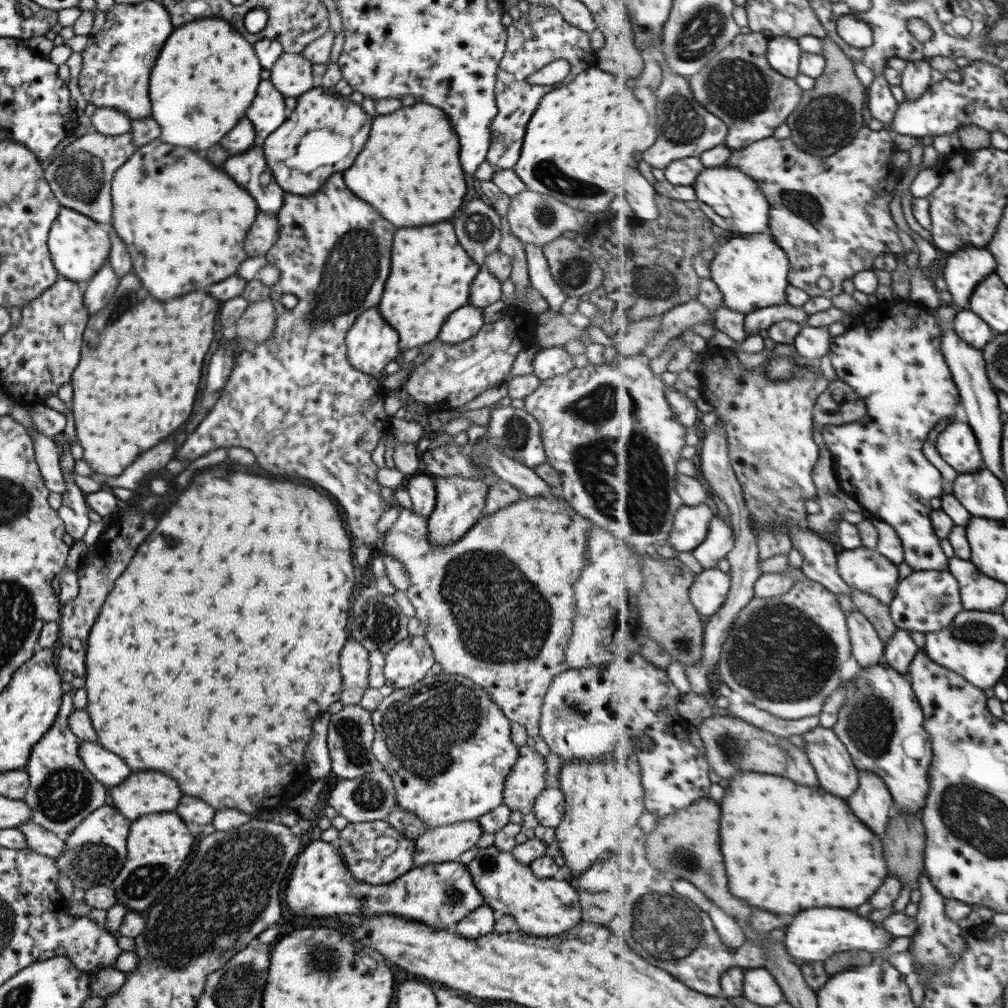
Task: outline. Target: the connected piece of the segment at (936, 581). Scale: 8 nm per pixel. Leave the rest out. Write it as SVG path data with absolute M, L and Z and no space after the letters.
M913 570L908 577L900 580L890 609L892 619L899 629L923 633L943 630L965 609L960 582L949 570Z

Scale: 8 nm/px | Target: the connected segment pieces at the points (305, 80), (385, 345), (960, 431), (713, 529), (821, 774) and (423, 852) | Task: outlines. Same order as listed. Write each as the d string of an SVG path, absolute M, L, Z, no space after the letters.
M282 52L269 69L268 81L284 97L298 97L313 86L311 65L300 53Z
M378 308L360 312L344 336L346 357L359 372L378 377L387 362L394 360L398 347L398 334L385 324Z
M951 422L937 436L935 447L959 474L975 474L985 467L980 440L968 422Z
M717 514L712 520L708 538L692 554L703 569L715 568L736 547L734 528L725 517Z
M818 726L803 737L821 786L841 798L853 796L860 785L860 770L835 730Z
M476 820L428 828L415 838L414 866L459 862L459 854L475 846L482 830Z

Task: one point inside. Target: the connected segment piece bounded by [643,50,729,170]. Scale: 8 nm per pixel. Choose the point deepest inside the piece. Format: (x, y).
(686, 128)

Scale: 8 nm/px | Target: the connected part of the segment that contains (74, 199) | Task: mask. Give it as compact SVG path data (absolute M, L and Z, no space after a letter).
M94 130L58 149L44 169L44 177L51 193L61 207L87 216L97 223L111 221L110 184L113 172L135 152L132 134L104 135Z

